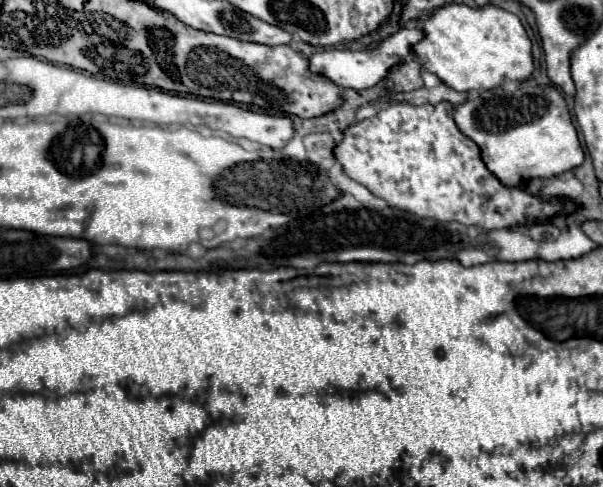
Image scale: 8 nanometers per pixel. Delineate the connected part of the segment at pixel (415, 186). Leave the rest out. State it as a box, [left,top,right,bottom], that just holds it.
[335,101,577,231]

